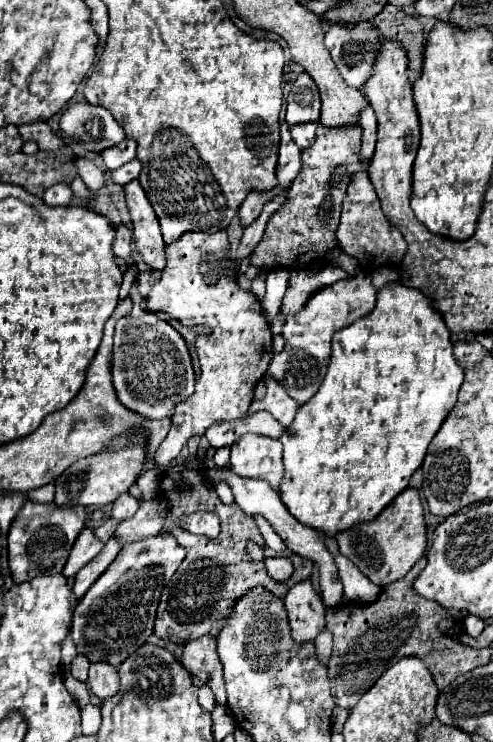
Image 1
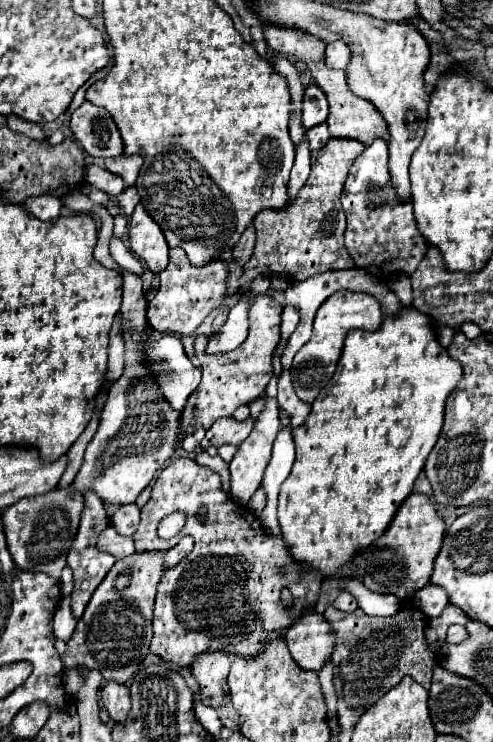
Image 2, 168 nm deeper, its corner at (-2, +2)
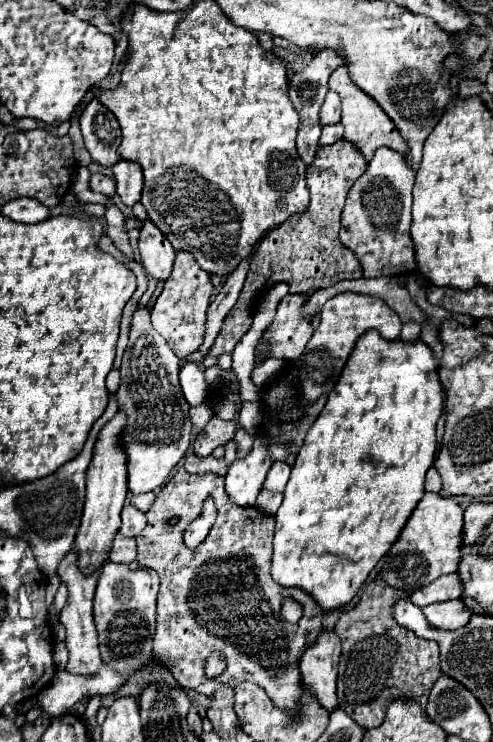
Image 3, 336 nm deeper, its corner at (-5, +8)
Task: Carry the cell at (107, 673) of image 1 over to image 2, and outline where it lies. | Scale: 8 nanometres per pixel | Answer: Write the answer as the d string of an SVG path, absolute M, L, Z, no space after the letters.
M104 681L100 695L102 695L104 709L108 709L108 713L110 713L110 719L122 723L126 719L128 711L130 711L130 691L128 691L128 687L118 683L118 681Z

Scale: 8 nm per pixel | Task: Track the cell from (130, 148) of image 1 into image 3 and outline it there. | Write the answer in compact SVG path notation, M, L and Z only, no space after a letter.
M121 159L119 163L113 165L113 173L115 173L115 185L117 185L117 193L121 201L127 207L133 207L141 199L141 191L143 191L141 167L133 161Z

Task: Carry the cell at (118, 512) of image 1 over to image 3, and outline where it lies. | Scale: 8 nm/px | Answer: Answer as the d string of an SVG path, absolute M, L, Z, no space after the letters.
M125 505L123 511L121 511L121 519L123 519L123 525L121 525L121 535L123 537L137 537L143 527L147 525L147 519L145 519L145 513L139 511L137 507L133 505Z

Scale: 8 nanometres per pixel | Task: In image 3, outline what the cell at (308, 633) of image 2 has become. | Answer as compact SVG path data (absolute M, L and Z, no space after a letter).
M323 631L317 643L309 645L309 651L303 653L299 663L303 685L329 713L339 707L335 695L339 657L341 657L339 637L333 631Z

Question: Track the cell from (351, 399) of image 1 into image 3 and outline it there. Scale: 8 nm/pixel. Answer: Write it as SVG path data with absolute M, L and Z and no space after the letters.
M367 331L365 335L361 335L347 365L341 371L337 385L329 393L329 399L327 399L323 411L319 413L317 421L307 431L307 437L297 453L295 465L291 469L291 479L287 483L283 503L281 503L279 511L275 513L275 541L273 541L271 575L281 587L303 589L319 603L319 607L323 611L335 611L353 601L353 597L357 595L357 591L361 589L361 585L365 583L369 573L375 569L379 559L383 555L387 555L389 547L397 541L401 527L405 527L409 515L413 513L413 509L417 507L417 503L421 501L421 497L425 493L423 483L425 483L425 473L433 465L433 459L435 459L435 423L441 415L441 405L443 405L443 389L441 389L441 383L439 383L439 377L435 371L435 357L433 357L433 351L425 343L421 343L421 341L401 343L399 339L385 341L377 331Z

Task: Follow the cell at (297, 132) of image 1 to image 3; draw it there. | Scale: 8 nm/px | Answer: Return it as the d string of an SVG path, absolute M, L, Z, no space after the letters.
M341 123L323 127L323 133L321 133L319 143L321 143L321 145L333 145L333 143L339 141L339 139L343 139L343 127L341 127Z

